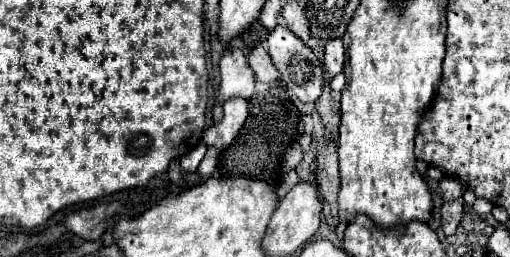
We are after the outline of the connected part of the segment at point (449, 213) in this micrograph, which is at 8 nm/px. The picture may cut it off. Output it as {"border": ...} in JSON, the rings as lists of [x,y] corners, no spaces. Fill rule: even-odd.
{"border":[[[456,200],[456,202],[450,202],[450,204],[442,204],[440,214],[442,214],[442,230],[444,230],[444,234],[446,236],[456,234],[456,228],[460,226],[460,218],[464,214],[462,200]]]}

